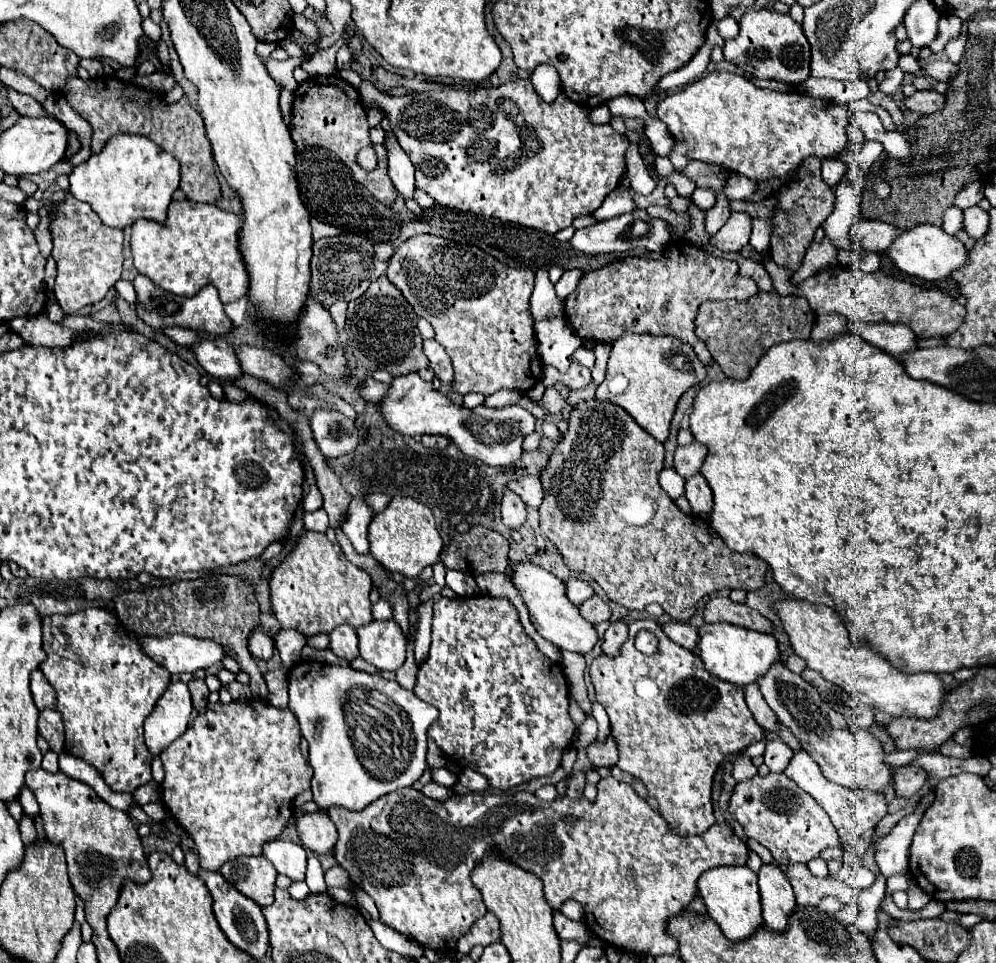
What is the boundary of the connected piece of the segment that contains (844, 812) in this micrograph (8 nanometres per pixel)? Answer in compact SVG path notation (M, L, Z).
M805 750L795 752L795 756L791 758L789 766L785 768L785 776L791 778L801 790L805 790L829 814L829 818L831 818L831 822L833 822L843 846L851 844L855 838L863 836L865 832L875 830L879 820L887 814L887 802L885 802L883 794L875 794L871 790L851 790L851 788L843 788L839 784L829 782L821 774L819 766L811 760L811 756Z

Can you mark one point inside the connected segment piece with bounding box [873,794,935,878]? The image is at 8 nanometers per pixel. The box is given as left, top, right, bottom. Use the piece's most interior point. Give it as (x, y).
(892, 850)

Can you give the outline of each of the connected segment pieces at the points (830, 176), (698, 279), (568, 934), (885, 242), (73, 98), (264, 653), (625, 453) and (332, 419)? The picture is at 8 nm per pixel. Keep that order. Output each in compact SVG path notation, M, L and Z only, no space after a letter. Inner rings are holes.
M827 158L827 160L823 160L823 180L831 186L831 188L835 188L835 184L841 180L841 176L845 174L845 164L843 162L839 162L837 158Z
M693 246L683 248L669 248L659 262L653 260L633 260L625 258L613 264L607 264L599 270L587 272L579 278L577 288L565 300L565 318L575 330L575 334L583 340L597 340L597 342L615 342L623 332L637 332L637 334L667 334L689 342L699 356L699 360L709 366L713 362L711 352L707 350L705 342L695 334L695 316L703 302L707 300L749 300L755 296L757 284L755 280L739 280L737 264L731 260L721 260L703 254Z
M555 912L553 914L553 926L555 926L561 940L577 940L583 946L587 946L591 934L589 934L585 922L573 922L573 920L565 918L561 912Z
M857 220L851 226L851 240L861 250L873 250L873 252L885 252L887 246L901 234L897 226L891 226L881 220Z
M79 76L69 78L67 86L61 90L67 104L91 124L91 152L99 152L105 142L117 132L139 134L153 140L165 152L171 152L181 164L181 190L193 202L213 204L221 198L219 182L215 176L215 162L211 154L211 144L201 132L201 116L189 104L187 96L181 100L167 104L165 96L151 94L141 86L131 82L119 82L113 76L97 76L91 80L83 80Z
M253 632L249 636L249 644L247 644L251 656L253 658L261 658L261 660L269 660L271 658L273 646L275 646L273 638L269 634L263 634L263 632Z
M591 398L591 400L583 400L579 404L573 406L571 414L569 414L569 420L567 420L569 428L567 432L563 434L563 438L557 442L553 454L549 456L549 462L547 466L541 470L539 474L539 480L541 480L541 486L543 486L543 502L539 506L539 528L541 532L545 534L547 540L553 542L555 550L559 550L559 554L563 556L565 564L575 570L575 572L583 572L587 576L591 576L603 590L605 594L609 596L609 600L625 606L627 610L637 610L641 612L647 604L651 602L657 602L663 606L665 614L671 616L673 620L677 622L687 622L693 614L695 614L695 608L697 604L705 598L705 596L711 596L713 592L719 592L719 590L733 590L733 588L739 588L739 590L757 590L757 588L763 588L763 578L765 578L765 572L767 572L767 564L747 552L747 554L739 554L739 552L733 552L731 548L727 548L723 544L723 540L719 538L719 534L707 524L703 522L699 516L695 514L685 514L677 508L677 504L669 498L669 494L659 486L659 472L663 470L663 458L665 458L665 450L663 450L663 444L657 442L655 438L651 438L651 434L647 434L623 408L619 406L613 406L611 402L599 402L597 398Z
M327 406L317 408L309 424L313 430L313 438L327 460L353 454L361 442L355 420L343 418L339 410L327 410Z

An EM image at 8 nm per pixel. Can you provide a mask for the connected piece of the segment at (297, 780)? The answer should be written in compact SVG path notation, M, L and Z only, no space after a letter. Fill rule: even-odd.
M249 698L229 704L207 704L207 710L193 720L187 732L159 754L165 768L165 780L161 784L163 800L175 820L195 840L203 870L217 872L227 860L259 856L263 846L279 838L287 828L293 816L293 800L311 782L311 766L299 750L299 740L299 722L289 708L277 708L271 702Z

